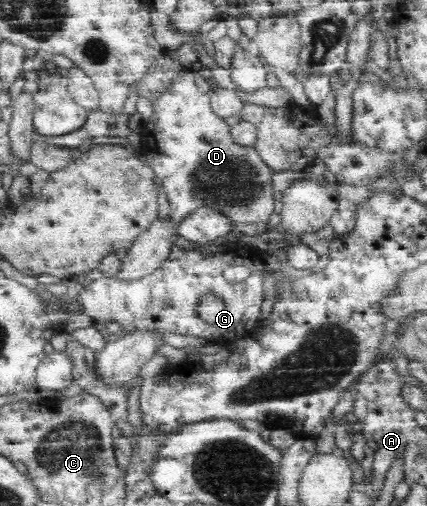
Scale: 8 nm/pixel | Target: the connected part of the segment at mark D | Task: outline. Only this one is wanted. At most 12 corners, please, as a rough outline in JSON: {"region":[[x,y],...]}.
{"region":[[205,72],[143,111],[139,152],[169,221],[155,219],[119,279],[153,273],[179,224],[209,208],[272,223],[271,170],[233,141]]}

